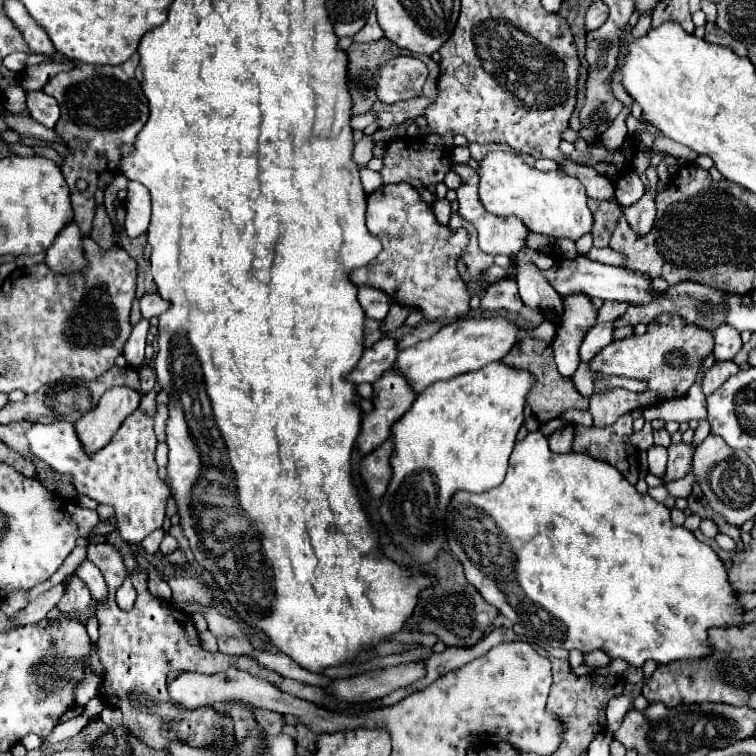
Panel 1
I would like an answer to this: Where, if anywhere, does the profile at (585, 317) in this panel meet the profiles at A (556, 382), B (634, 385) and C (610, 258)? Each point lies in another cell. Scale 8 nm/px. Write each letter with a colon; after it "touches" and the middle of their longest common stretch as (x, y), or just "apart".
A: touches (556, 364)
B: apart
C: apart

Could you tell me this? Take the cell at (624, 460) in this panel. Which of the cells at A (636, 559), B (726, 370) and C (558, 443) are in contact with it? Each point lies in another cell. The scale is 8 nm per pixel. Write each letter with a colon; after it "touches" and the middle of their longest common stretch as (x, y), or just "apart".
A: touches (608, 463)
B: apart
C: touches (573, 438)

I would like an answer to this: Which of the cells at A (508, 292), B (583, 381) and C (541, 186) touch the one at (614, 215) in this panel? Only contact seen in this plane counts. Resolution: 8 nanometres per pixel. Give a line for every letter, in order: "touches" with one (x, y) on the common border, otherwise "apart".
A: apart
B: apart
C: touches (591, 214)

